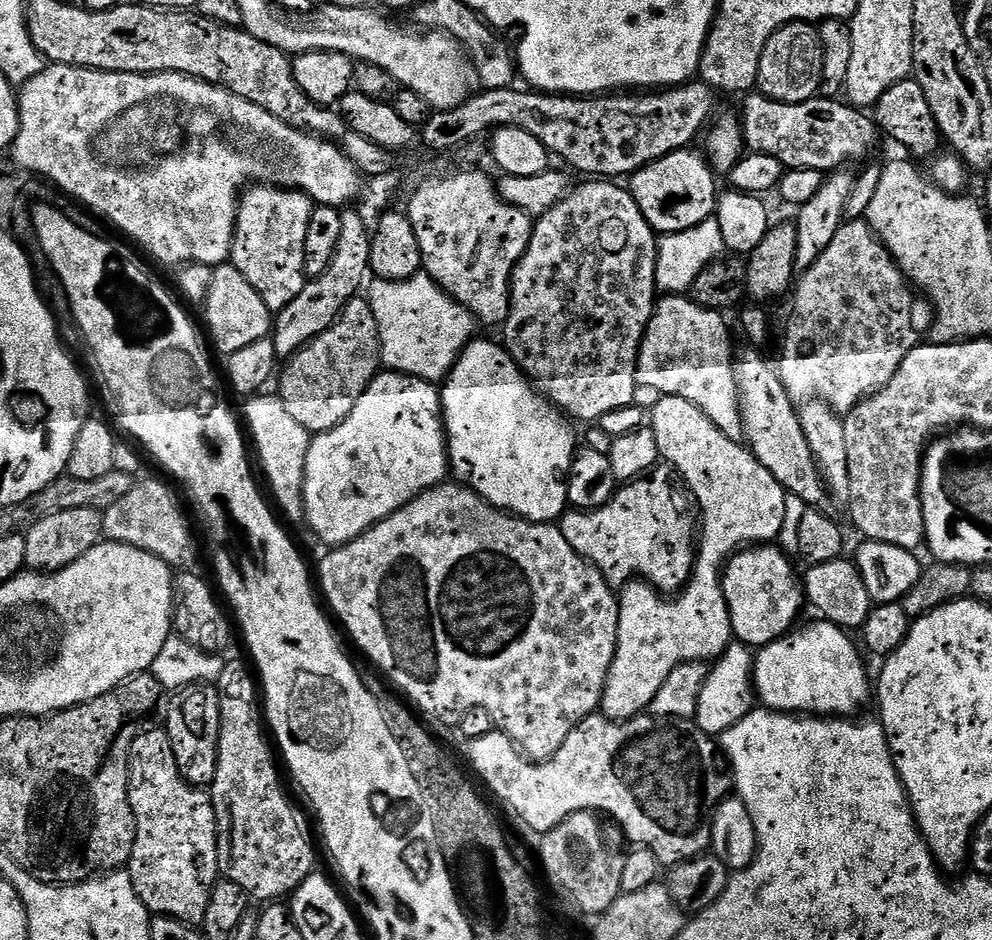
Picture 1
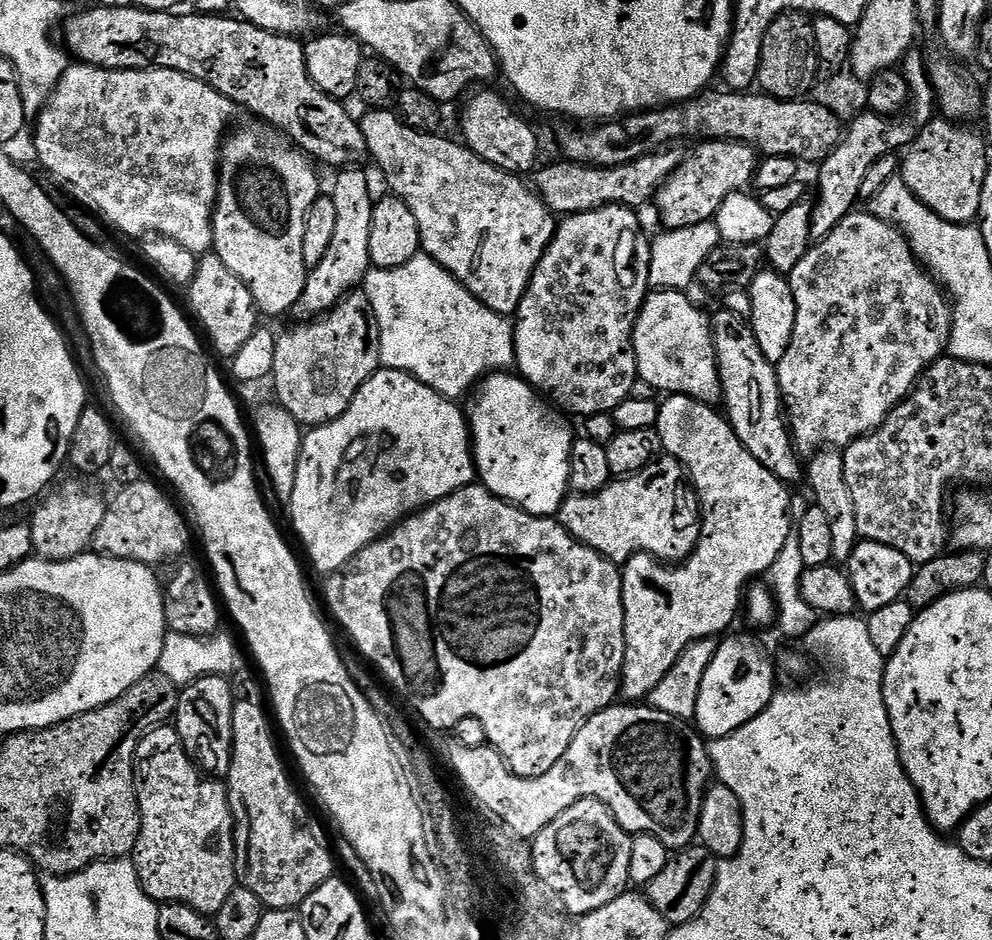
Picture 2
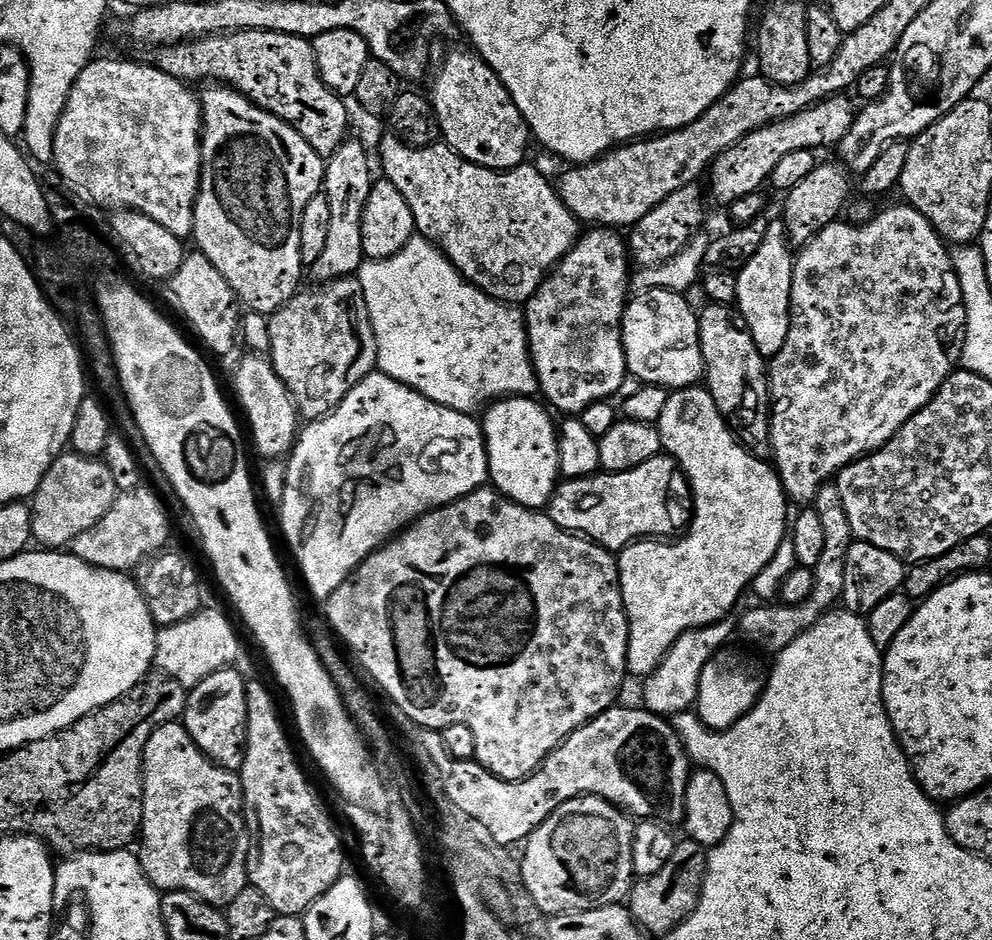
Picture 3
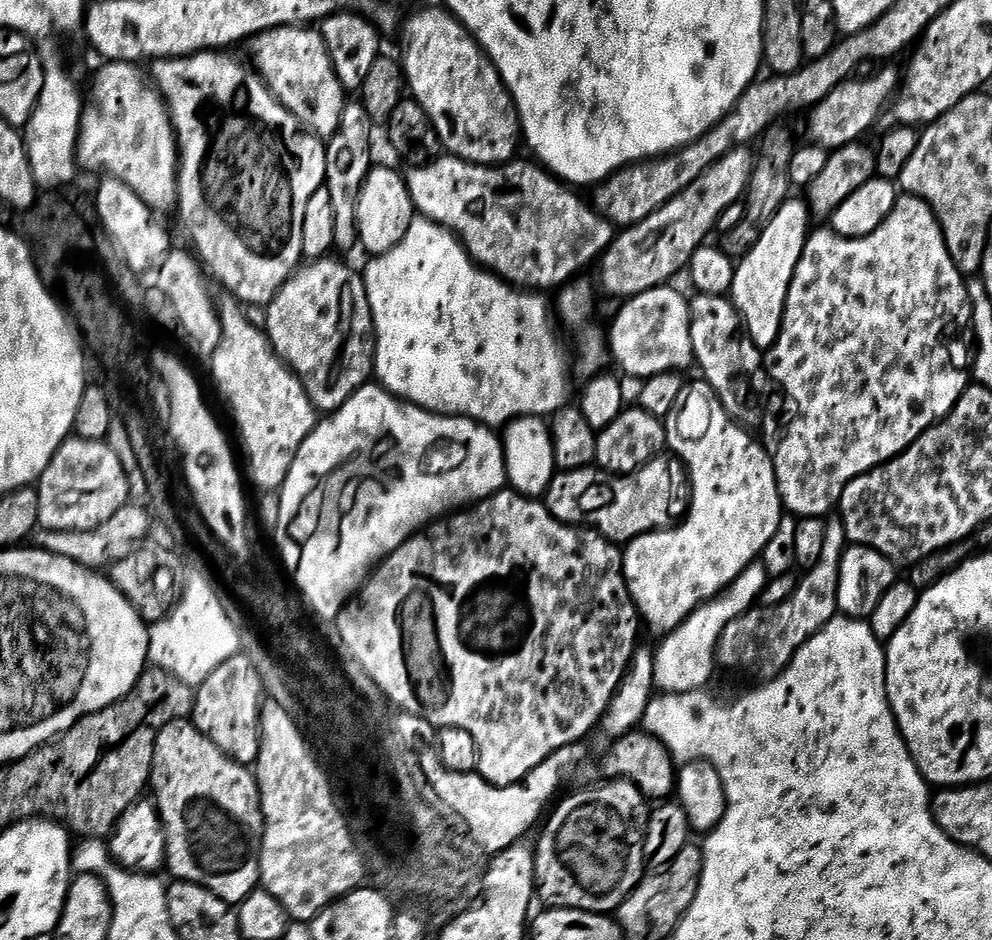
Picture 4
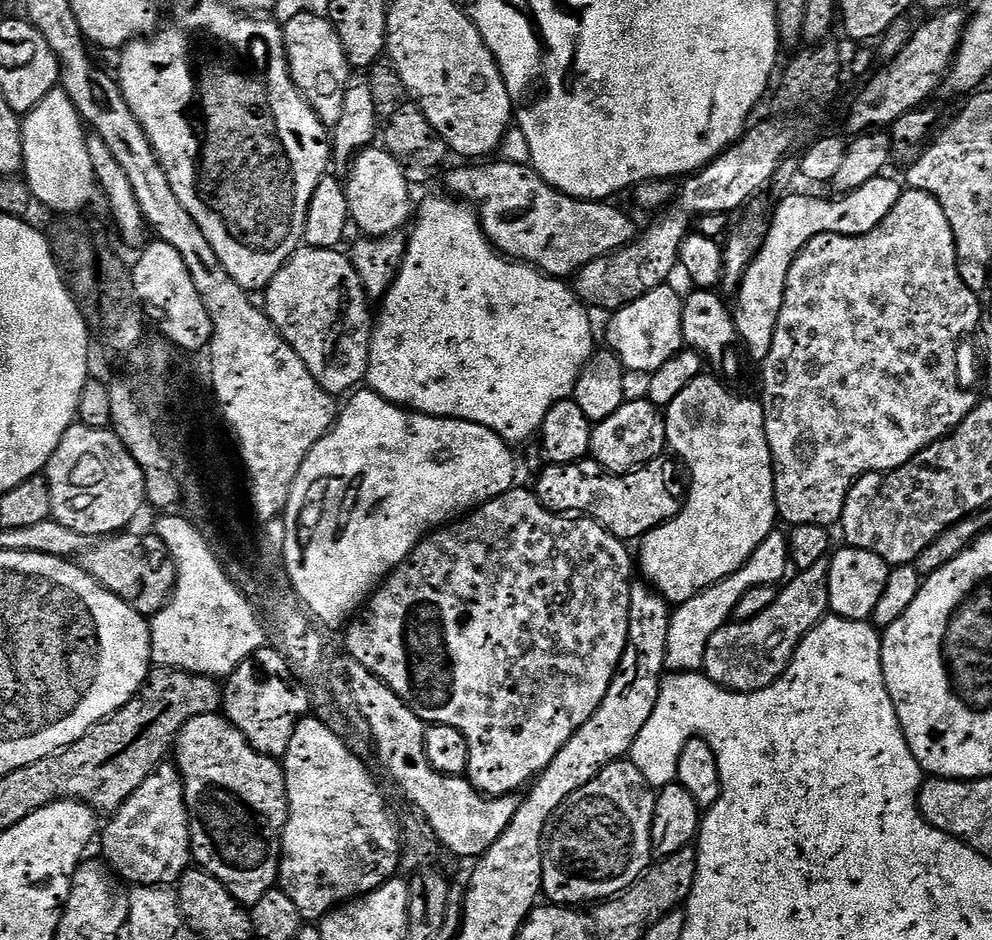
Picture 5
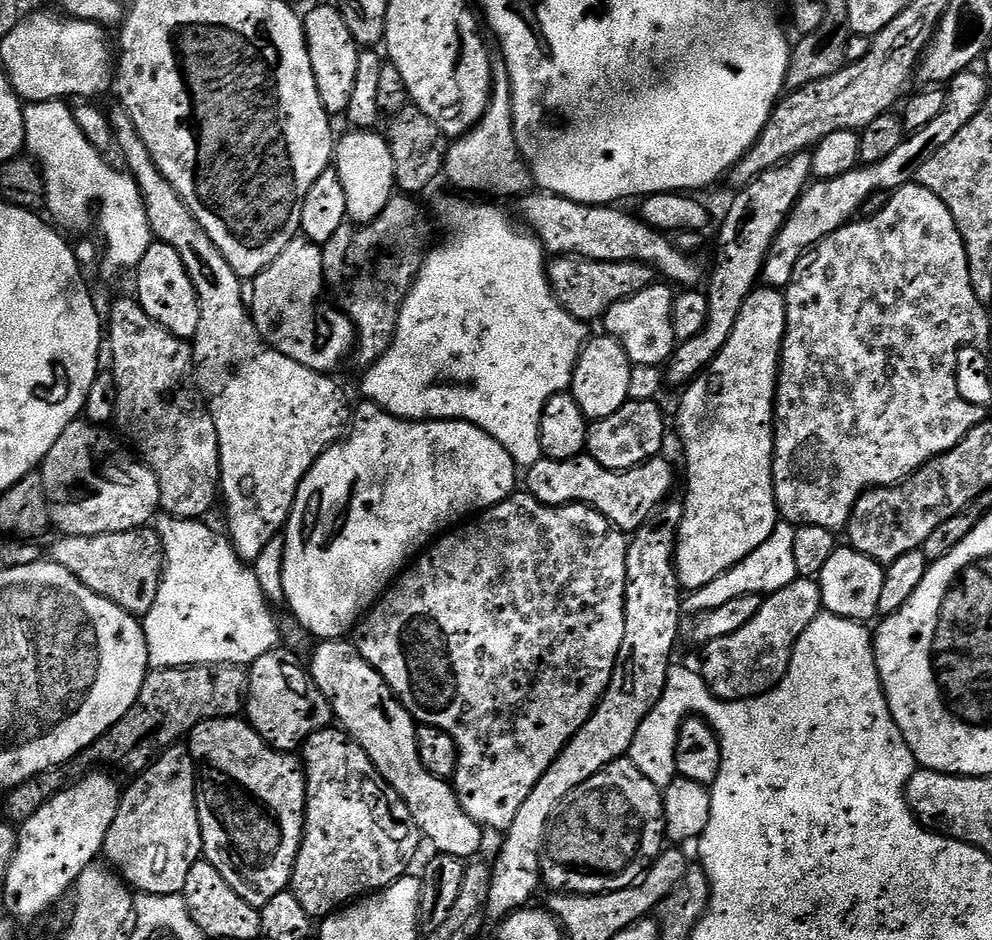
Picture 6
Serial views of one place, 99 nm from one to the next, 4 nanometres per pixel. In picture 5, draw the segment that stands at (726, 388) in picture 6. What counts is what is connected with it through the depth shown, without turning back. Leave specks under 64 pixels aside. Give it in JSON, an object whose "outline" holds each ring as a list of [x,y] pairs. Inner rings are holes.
{"outline":[[[881,174],[866,182],[858,190],[841,195],[840,200],[819,200],[816,196],[788,196],[776,208],[776,213],[771,213],[768,233],[758,250],[756,257],[750,262],[750,266],[745,270],[744,277],[740,280],[740,287],[735,293],[736,308],[734,304],[734,319],[736,321],[736,334],[739,343],[748,347],[748,352],[756,358],[763,358],[770,354],[770,342],[774,342],[774,330],[778,322],[778,314],[782,310],[784,301],[784,283],[788,277],[788,271],[796,255],[806,247],[818,234],[838,234],[839,236],[865,236],[870,234],[894,210],[902,191],[902,184],[891,180],[888,174]],[[701,374],[694,382],[690,382],[690,386],[686,386],[686,390],[682,390],[682,394],[678,394],[678,398],[674,398],[674,402],[670,402],[666,409],[664,418],[666,426],[666,434],[668,435],[667,447],[677,452],[679,463],[686,469],[686,476],[690,483],[686,488],[686,499],[684,507],[680,509],[680,513],[672,520],[661,524],[659,528],[652,532],[646,533],[639,541],[640,560],[638,556],[638,568],[644,571],[643,579],[665,600],[669,605],[679,606],[685,604],[690,598],[697,596],[702,590],[706,590],[710,586],[714,586],[718,582],[722,582],[730,574],[734,574],[739,568],[749,560],[754,554],[754,550],[758,546],[762,546],[764,539],[777,527],[778,517],[776,514],[776,479],[772,473],[772,455],[770,454],[770,446],[766,442],[766,430],[764,429],[764,406],[759,399],[751,400],[748,396],[735,396],[730,389],[724,384],[719,384],[714,377],[708,374]]]}

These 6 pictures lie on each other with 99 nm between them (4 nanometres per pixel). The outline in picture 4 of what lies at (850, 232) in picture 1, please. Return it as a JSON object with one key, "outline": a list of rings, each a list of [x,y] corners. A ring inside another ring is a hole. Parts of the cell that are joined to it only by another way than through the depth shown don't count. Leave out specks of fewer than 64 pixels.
{"outline":[[[907,194],[897,195],[894,210],[874,230],[874,234],[866,234],[862,238],[849,240],[847,236],[839,236],[837,232],[813,231],[802,250],[802,258],[794,270],[794,278],[790,282],[790,290],[786,294],[786,310],[782,318],[782,326],[778,338],[772,347],[764,352],[764,367],[768,379],[773,385],[780,387],[784,396],[776,396],[767,401],[766,415],[762,425],[762,443],[772,458],[774,474],[778,482],[780,500],[784,504],[785,513],[797,518],[824,518],[837,511],[842,494],[854,478],[874,470],[879,464],[885,464],[898,454],[902,454],[926,430],[930,430],[942,418],[954,410],[958,398],[970,387],[970,376],[960,368],[952,365],[952,352],[948,349],[948,339],[956,336],[960,328],[968,328],[972,323],[972,303],[968,300],[968,285],[963,272],[954,266],[954,258],[950,258],[950,250],[944,241],[944,231],[936,220],[936,215],[922,198]]]}

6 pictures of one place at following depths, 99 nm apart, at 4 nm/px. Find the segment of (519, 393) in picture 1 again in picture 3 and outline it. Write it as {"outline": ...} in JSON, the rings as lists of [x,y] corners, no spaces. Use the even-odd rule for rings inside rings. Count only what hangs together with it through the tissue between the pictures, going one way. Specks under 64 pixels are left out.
{"outline":[[[509,396],[495,401],[482,416],[491,483],[500,495],[509,496],[514,503],[527,508],[547,509],[560,476],[558,424],[555,419],[552,421],[551,415],[553,413],[539,399]]]}

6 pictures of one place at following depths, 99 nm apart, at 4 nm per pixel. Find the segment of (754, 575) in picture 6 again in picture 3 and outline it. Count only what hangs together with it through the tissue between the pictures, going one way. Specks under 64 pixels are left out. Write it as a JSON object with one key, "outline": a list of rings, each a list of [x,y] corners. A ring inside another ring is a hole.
{"outline":[[[725,618],[705,628],[690,630],[682,634],[682,638],[674,642],[674,646],[670,646],[658,670],[654,670],[654,674],[650,674],[643,681],[644,701],[642,704],[647,711],[656,716],[674,718],[679,712],[689,711],[697,703],[699,680],[702,678],[706,664],[729,643],[727,640],[731,638],[732,632],[734,636],[734,624],[730,621],[731,619]]]}

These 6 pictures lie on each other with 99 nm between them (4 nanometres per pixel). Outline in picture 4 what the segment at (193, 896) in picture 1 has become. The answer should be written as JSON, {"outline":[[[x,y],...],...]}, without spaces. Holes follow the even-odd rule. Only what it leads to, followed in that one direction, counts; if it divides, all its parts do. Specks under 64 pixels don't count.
{"outline":[[[191,719],[175,720],[167,724],[156,739],[150,784],[153,789],[156,787],[154,803],[158,811],[160,811],[160,817],[164,820],[164,837],[166,838],[166,854],[164,855],[164,859],[167,870],[169,869],[173,872],[171,875],[175,879],[194,882],[198,886],[202,886],[206,890],[218,894],[218,898],[222,898],[226,903],[233,906],[240,905],[251,892],[256,891],[260,883],[260,839],[264,836],[264,815],[260,809],[260,787],[256,785],[253,769],[238,763],[237,760],[231,760],[202,730],[196,728]]]}

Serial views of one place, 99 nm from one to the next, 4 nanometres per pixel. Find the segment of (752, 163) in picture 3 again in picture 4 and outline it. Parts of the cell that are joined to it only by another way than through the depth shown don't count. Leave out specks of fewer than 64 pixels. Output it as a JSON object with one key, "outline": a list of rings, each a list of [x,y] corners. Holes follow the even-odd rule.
{"outline":[[[892,66],[877,67],[868,80],[853,78],[842,82],[829,96],[822,98],[822,102],[818,102],[816,107],[807,113],[807,139],[817,144],[818,147],[829,150],[863,141],[864,135],[875,126],[876,119],[883,112],[885,115],[886,109],[893,103],[894,97],[900,91],[901,69],[888,67]]]}

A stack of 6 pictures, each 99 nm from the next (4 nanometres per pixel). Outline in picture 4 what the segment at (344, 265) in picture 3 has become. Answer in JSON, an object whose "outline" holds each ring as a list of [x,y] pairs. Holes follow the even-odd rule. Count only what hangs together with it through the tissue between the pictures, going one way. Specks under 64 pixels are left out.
{"outline":[[[359,102],[345,103],[342,122],[338,130],[327,141],[326,147],[326,186],[330,190],[330,202],[334,205],[334,240],[337,249],[348,252],[358,244],[356,215],[358,214],[358,194],[364,179],[374,167],[372,161],[372,131],[374,125],[366,114],[364,105]]]}

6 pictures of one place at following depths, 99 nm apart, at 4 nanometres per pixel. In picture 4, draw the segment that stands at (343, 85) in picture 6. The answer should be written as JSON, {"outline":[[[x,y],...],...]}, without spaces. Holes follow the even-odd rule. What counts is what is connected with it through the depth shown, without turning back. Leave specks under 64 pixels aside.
{"outline":[[[308,26],[298,28],[275,28],[253,36],[252,60],[253,69],[264,79],[264,85],[271,90],[274,98],[312,135],[325,142],[332,139],[342,122],[342,110],[346,103],[344,87],[334,74],[326,42],[319,31]]]}

